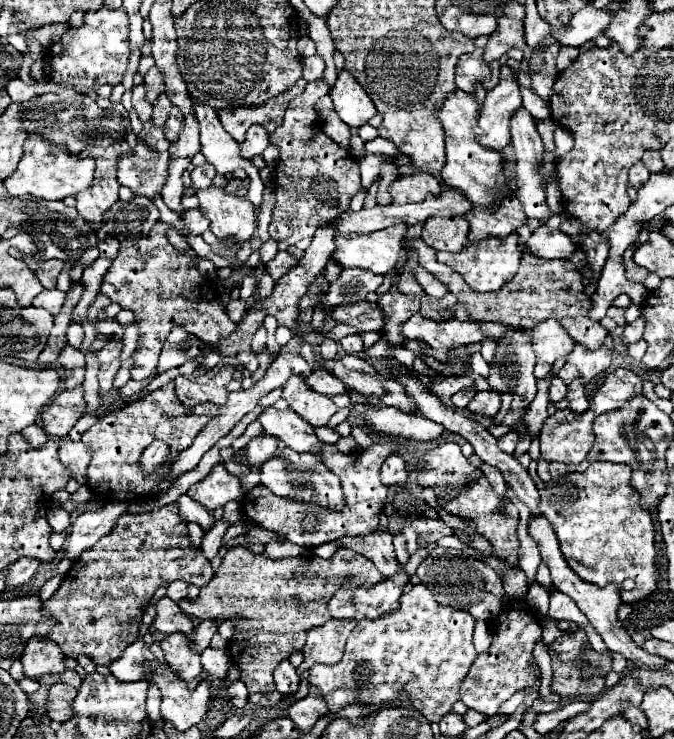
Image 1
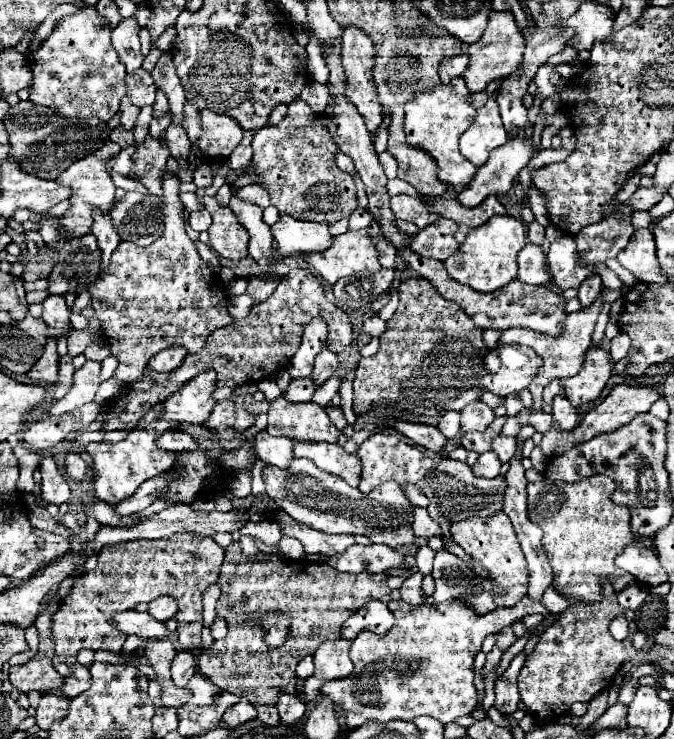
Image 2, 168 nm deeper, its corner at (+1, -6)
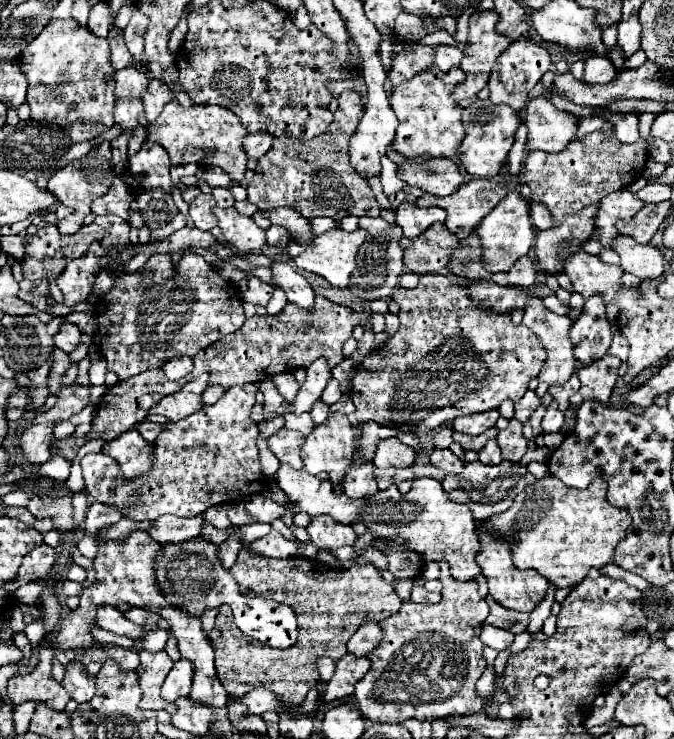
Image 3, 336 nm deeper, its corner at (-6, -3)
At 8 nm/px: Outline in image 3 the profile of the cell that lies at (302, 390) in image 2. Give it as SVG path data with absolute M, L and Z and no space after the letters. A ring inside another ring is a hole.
M284 372L284 374L280 374L278 378L272 378L272 382L276 384L276 390L282 394L282 396L288 396L288 400L292 398L292 396L296 396L296 392L298 392L298 382L294 380L294 376L290 374L290 372Z

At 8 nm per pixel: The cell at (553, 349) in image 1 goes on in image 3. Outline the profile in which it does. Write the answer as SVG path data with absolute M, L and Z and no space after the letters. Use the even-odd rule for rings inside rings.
M420 276L416 288L398 288L394 290L392 300L400 304L398 332L390 336L382 348L368 354L356 366L352 378L350 398L356 406L356 418L360 424L372 420L400 432L430 432L448 420L494 410L504 400L518 402L528 390L528 382L544 364L544 348L540 348L540 342L524 324L512 324L510 314L496 314L488 310L490 306L486 302L482 304L470 298L468 290L454 284L450 276ZM446 358L454 358L454 370L428 370L448 362Z

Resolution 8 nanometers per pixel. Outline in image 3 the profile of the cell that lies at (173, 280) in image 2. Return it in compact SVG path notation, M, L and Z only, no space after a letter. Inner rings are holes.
M168 253L155 254L138 272L116 278L108 294L100 298L96 318L98 330L94 332L94 342L108 362L108 370L116 372L120 378L132 378L144 370L162 368L172 358L194 358L200 350L208 348L222 336L242 328L246 320L240 294L236 294L234 286L230 286L202 256L186 254L174 262Z

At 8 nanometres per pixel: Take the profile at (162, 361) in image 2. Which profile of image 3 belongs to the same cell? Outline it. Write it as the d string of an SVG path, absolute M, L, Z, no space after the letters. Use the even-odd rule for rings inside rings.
M182 356L180 360L170 360L168 364L164 364L164 374L168 380L180 380L180 378L188 376L192 372L192 368L194 368L192 358Z

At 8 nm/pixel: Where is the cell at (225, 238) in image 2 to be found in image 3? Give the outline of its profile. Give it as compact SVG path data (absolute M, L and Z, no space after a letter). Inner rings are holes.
M214 206L212 210L218 218L218 226L228 246L236 248L242 254L248 254L260 250L266 244L264 230L252 218L238 214L236 208Z

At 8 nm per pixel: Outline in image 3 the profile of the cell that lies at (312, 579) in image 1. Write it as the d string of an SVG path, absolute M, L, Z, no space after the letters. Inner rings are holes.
M242 550L230 572L240 584L244 596L262 596L288 604L298 618L300 632L298 642L288 650L272 650L270 646L262 646L242 634L234 624L232 610L226 604L220 606L214 630L210 632L210 642L216 650L218 680L234 698L242 698L248 690L264 686L276 692L280 700L298 704L320 682L316 666L318 658L342 658L346 654L346 642L366 620L384 620L396 614L402 604L394 586L384 582L372 564L354 564L348 570L334 570L318 560L302 556L274 560L252 556Z

